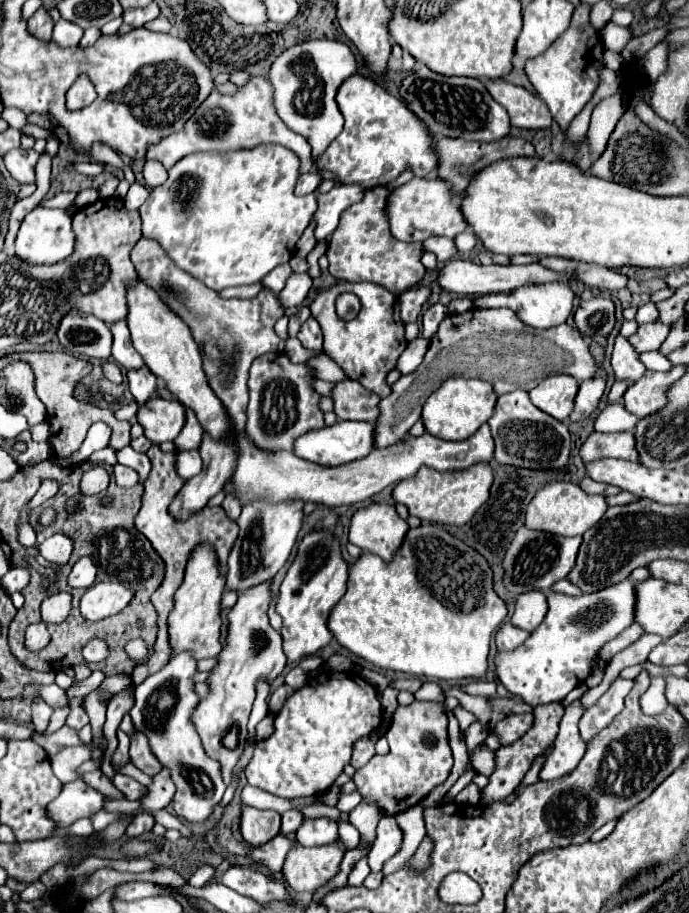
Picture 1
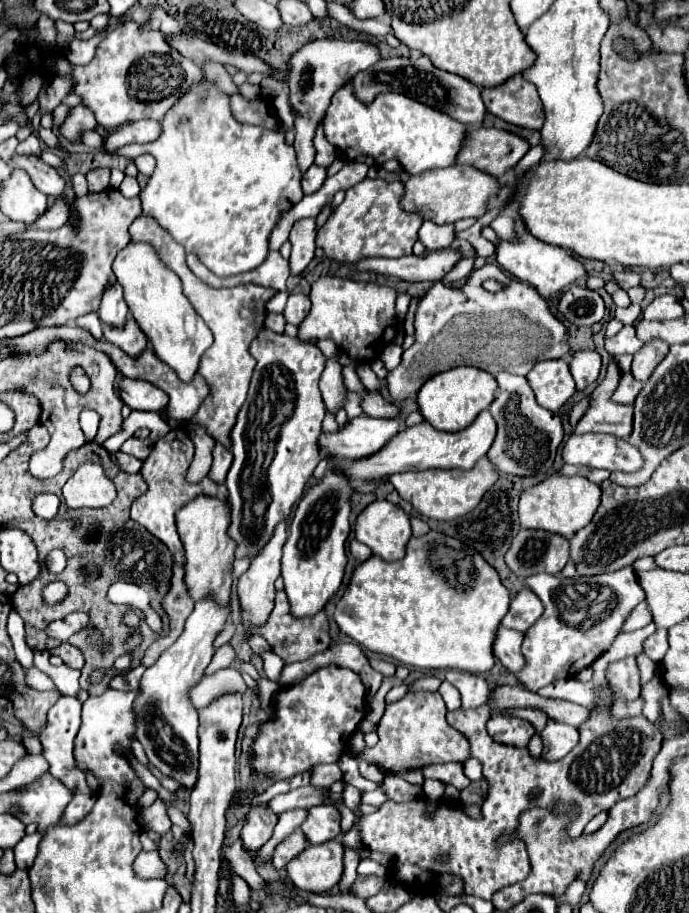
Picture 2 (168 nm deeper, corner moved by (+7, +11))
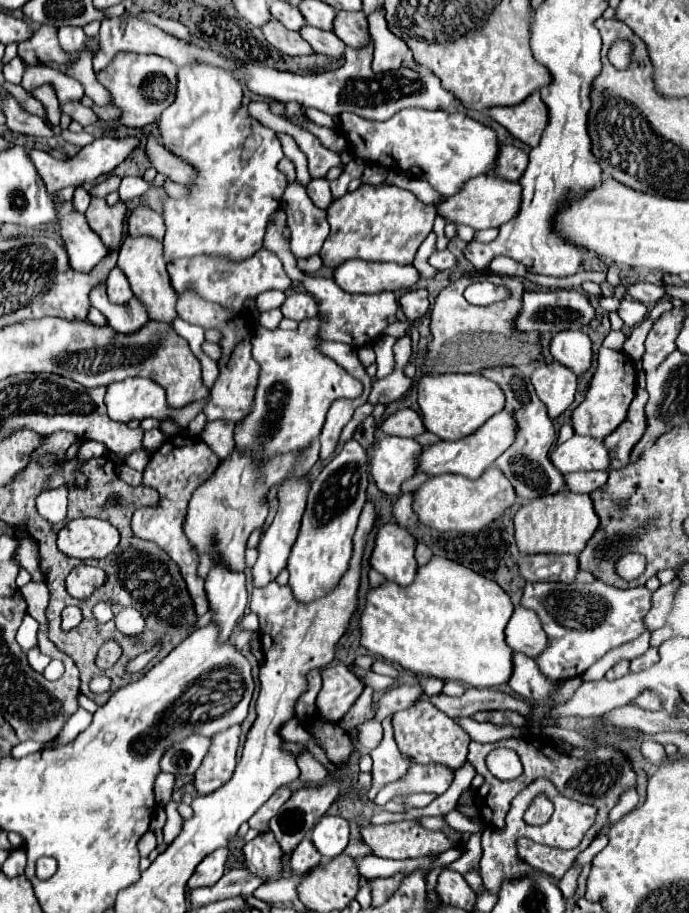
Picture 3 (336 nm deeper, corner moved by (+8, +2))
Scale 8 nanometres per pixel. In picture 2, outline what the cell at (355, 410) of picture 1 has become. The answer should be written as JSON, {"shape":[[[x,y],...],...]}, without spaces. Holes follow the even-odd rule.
{"shape":[[[363,390],[363,398],[361,398],[361,406],[363,412],[373,416],[373,418],[397,418],[399,408],[397,404],[387,402],[381,392],[371,392],[371,390]]]}

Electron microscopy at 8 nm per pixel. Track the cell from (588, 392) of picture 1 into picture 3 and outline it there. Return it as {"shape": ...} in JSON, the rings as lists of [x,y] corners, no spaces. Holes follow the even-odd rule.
{"shape":[[[562,331],[550,341],[550,353],[558,363],[564,363],[576,375],[582,375],[592,361],[590,337],[582,331]]]}

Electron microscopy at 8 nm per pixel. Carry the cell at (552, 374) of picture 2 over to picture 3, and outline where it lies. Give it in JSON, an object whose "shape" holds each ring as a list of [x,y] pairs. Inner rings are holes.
{"shape":[[[558,361],[540,363],[532,373],[532,385],[540,401],[546,405],[548,417],[556,419],[574,401],[576,375]]]}

